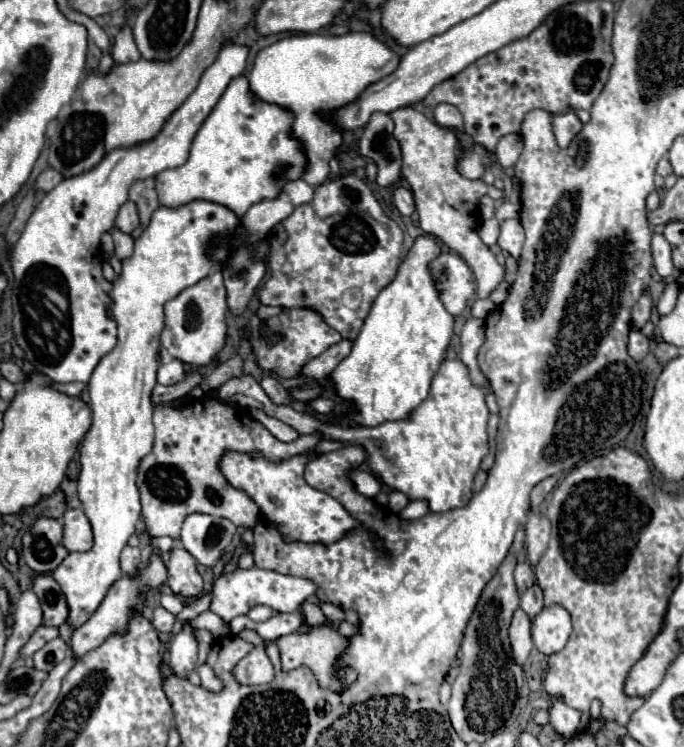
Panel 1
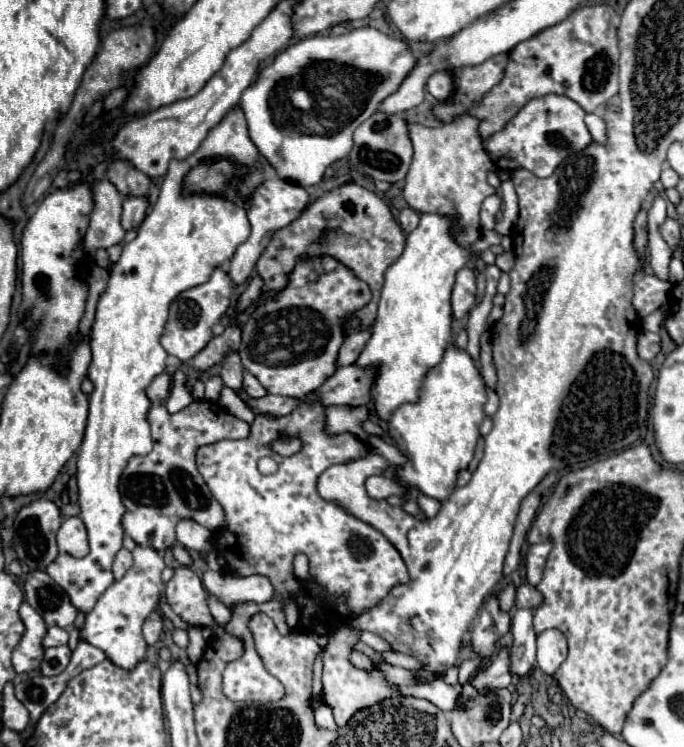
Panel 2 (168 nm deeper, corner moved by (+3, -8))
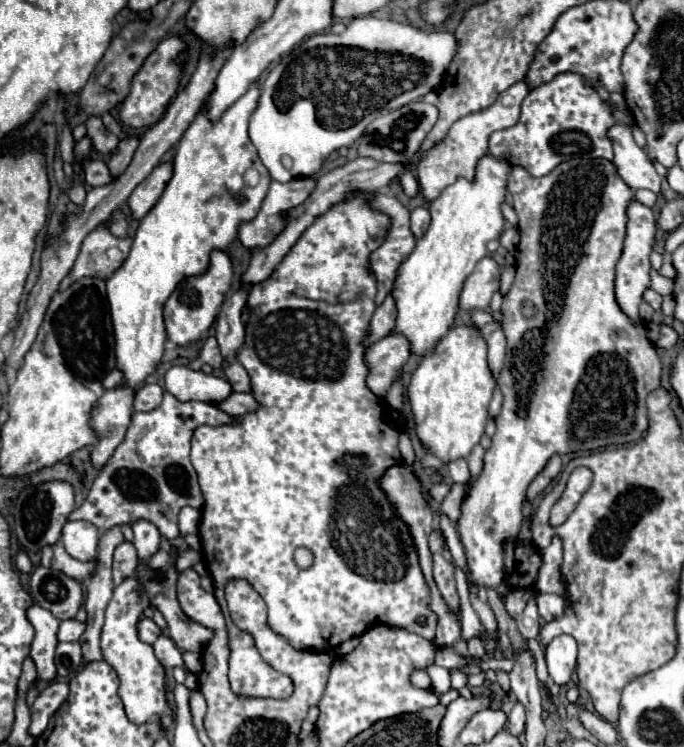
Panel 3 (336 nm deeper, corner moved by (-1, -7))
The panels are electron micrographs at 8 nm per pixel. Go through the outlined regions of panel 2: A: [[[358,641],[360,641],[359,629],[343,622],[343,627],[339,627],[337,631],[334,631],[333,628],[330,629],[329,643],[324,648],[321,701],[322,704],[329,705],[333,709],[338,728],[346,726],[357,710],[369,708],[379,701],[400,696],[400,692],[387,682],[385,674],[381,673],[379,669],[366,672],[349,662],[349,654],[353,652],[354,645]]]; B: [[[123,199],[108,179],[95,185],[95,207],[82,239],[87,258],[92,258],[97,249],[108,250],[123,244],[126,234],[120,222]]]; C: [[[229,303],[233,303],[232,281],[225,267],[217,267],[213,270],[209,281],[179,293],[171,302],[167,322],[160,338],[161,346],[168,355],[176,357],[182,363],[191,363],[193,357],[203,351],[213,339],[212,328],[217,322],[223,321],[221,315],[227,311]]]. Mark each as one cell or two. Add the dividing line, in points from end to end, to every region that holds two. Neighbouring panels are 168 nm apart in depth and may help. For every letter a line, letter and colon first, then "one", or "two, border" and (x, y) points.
A: one
B: one
C: one

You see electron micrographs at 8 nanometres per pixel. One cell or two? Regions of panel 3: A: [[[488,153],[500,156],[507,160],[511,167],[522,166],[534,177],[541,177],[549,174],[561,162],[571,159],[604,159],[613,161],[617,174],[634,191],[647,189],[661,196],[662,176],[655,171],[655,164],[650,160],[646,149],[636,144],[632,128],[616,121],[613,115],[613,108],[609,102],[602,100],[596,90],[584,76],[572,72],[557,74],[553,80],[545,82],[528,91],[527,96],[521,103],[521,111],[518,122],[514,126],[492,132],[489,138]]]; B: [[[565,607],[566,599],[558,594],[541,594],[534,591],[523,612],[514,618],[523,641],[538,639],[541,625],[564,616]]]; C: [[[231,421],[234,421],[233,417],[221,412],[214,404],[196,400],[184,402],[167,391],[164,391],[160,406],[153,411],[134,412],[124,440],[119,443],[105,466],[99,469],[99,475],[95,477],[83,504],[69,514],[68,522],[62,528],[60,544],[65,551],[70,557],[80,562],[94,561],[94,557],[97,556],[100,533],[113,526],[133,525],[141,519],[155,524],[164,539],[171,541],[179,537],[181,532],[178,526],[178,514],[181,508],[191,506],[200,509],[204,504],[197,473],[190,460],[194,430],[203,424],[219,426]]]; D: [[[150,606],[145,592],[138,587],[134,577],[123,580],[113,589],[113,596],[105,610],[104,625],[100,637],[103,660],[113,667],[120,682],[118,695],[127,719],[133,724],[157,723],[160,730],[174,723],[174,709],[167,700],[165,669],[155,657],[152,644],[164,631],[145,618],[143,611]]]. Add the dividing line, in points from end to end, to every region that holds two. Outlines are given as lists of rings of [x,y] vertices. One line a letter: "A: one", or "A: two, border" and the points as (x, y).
A: two, border (616, 122), (606, 132), (611, 141), (613, 160)
B: two, border (537, 593), (535, 597), (536, 606), (543, 622)
C: two, border (68, 521), (88, 521), (100, 532)
D: two, border (142, 616), (136, 623), (136, 632), (142, 641), (151, 645)

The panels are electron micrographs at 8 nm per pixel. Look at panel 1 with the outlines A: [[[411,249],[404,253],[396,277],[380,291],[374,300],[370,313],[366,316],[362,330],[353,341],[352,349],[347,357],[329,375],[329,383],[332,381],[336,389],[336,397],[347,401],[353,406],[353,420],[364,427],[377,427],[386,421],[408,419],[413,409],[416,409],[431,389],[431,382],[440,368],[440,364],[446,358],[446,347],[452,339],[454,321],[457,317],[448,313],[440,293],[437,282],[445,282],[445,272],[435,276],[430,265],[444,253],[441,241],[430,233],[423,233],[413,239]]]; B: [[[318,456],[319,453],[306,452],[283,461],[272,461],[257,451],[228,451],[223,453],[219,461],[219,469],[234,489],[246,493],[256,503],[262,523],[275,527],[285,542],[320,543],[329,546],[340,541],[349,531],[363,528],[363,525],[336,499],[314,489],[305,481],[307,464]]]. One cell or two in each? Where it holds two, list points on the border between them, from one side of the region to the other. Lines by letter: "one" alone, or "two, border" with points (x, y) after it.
A: one
B: one

